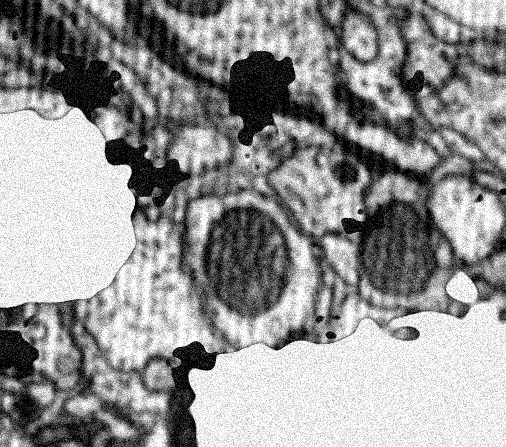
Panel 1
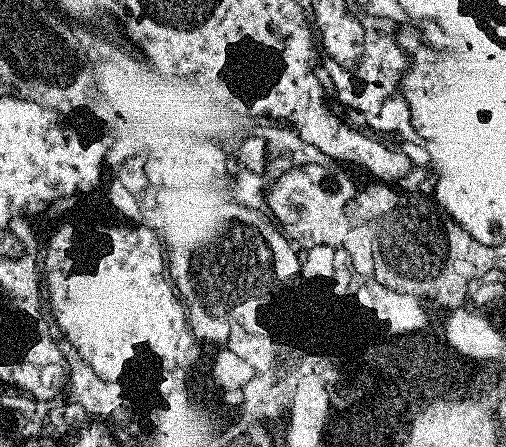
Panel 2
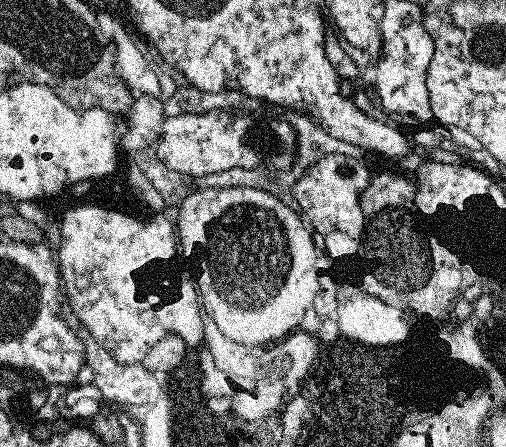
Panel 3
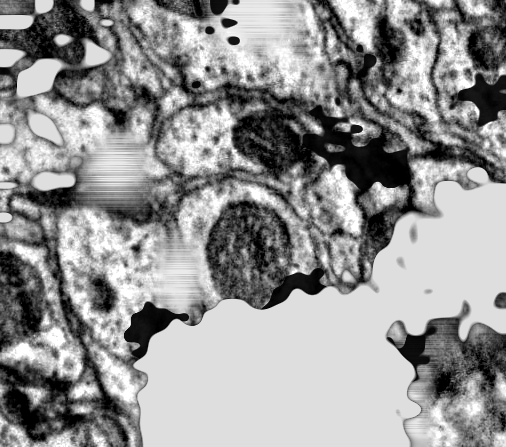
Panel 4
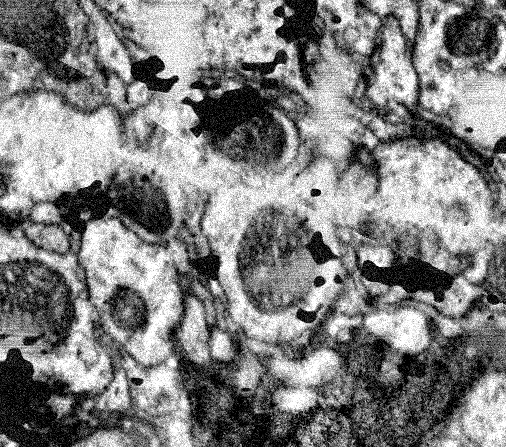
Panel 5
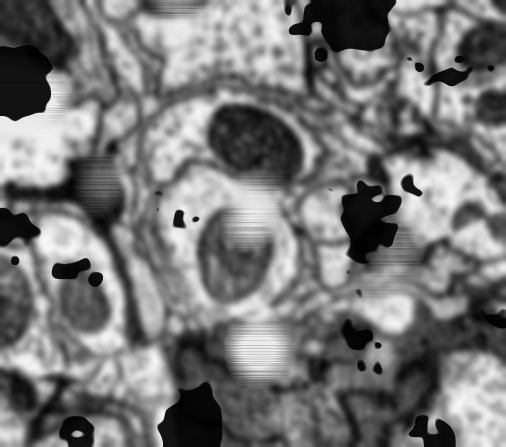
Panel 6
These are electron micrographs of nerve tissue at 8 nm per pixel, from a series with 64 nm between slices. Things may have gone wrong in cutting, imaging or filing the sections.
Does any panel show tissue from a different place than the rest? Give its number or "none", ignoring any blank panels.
none

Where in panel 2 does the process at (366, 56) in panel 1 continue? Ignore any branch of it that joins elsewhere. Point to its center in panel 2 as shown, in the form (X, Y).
(343, 37)

